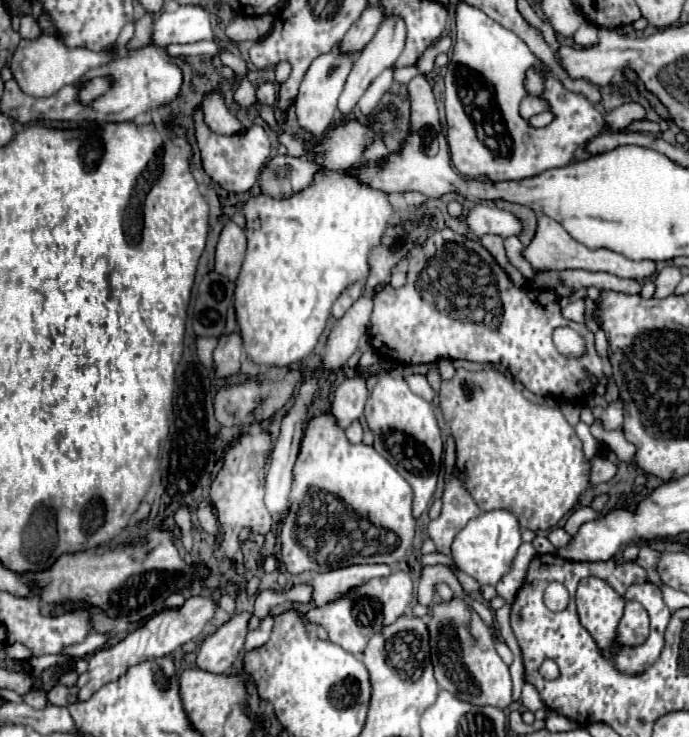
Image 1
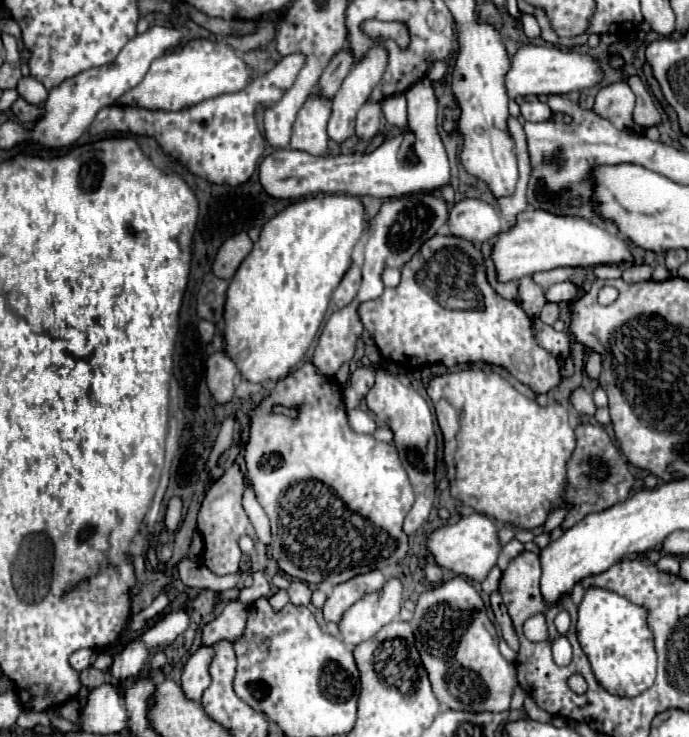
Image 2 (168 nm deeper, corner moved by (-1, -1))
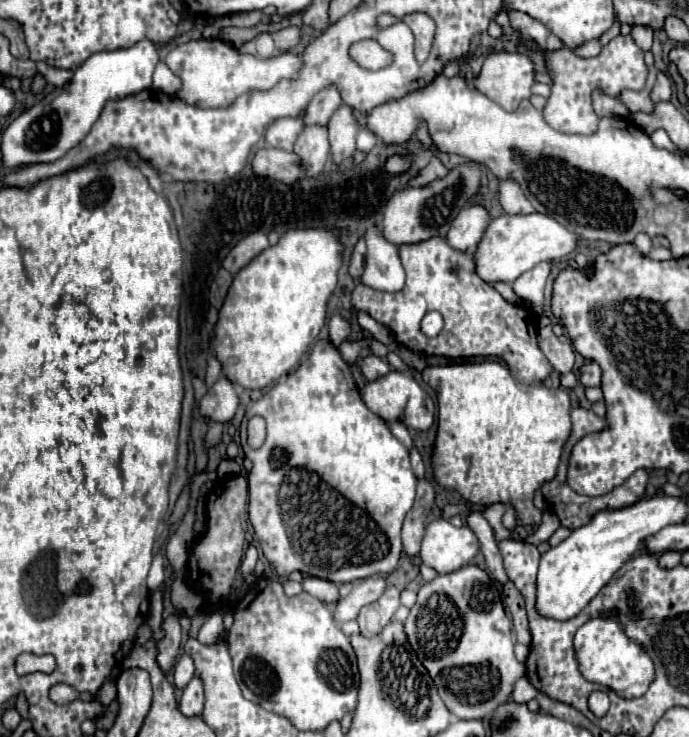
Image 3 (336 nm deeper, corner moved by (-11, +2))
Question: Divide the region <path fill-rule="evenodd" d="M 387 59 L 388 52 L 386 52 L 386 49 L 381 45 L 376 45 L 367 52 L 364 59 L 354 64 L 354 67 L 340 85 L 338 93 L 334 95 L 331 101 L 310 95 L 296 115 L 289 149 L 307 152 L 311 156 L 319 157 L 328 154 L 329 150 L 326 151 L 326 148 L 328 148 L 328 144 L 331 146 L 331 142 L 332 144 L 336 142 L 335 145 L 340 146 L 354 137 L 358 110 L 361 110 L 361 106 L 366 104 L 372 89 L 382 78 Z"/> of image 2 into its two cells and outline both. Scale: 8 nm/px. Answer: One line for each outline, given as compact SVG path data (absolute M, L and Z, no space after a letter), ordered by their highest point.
M376 45L367 52L364 59L354 64L350 73L344 78L338 89L338 93L331 100L331 114L327 124L327 134L332 144L336 142L335 145L340 146L342 143L354 137L358 110L361 110L361 106L366 104L372 89L378 84L380 78L382 78L387 59L388 52L386 52L386 49L381 45Z
M310 95L296 115L289 149L307 152L311 156L328 154L328 144L331 146L327 134L327 124L331 114L331 101Z

